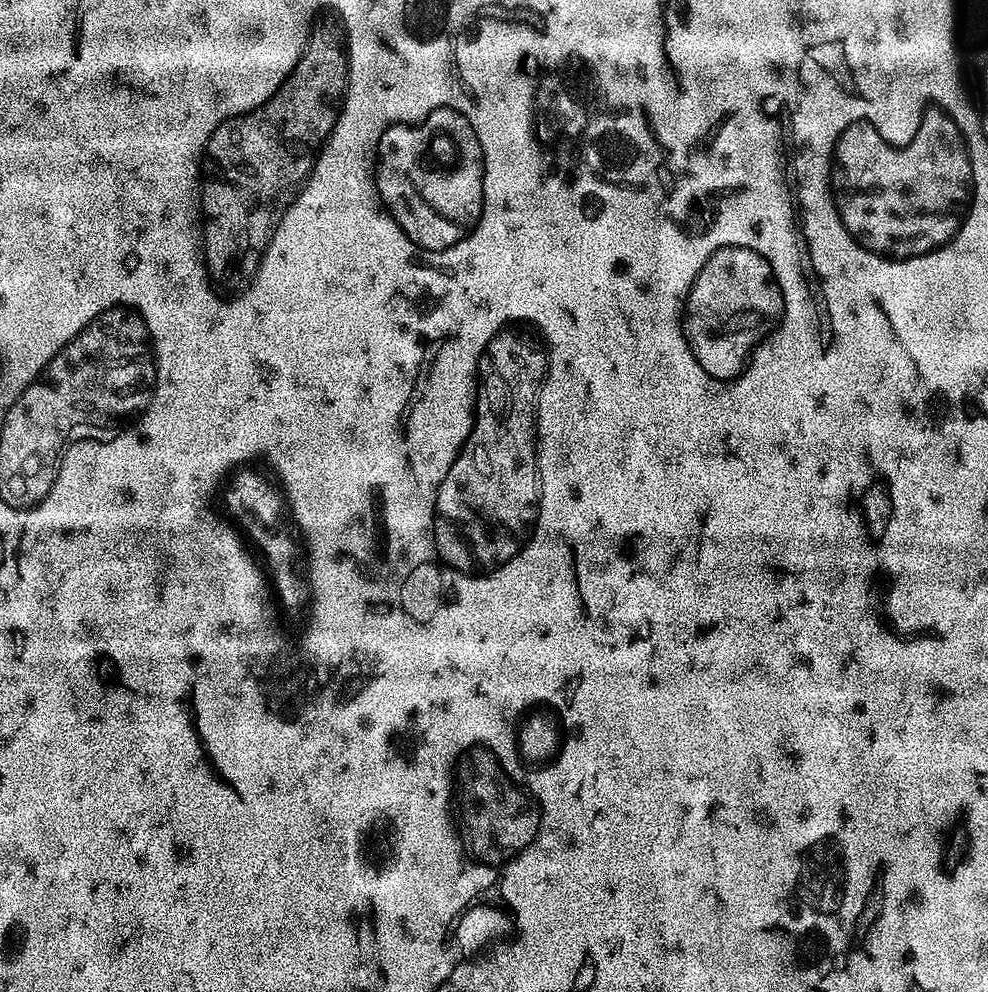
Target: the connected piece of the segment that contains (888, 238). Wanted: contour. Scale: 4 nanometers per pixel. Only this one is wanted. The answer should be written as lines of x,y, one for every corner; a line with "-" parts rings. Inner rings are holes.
943,110
925,111
920,125
920,133
915,141
906,148
893,148
878,134
878,130
867,120
857,120
838,138
834,153
834,163
830,177
832,186
832,199
836,205
836,213
844,224
844,229
849,232
852,239
867,252
874,252
877,256
909,260
911,256
924,256
927,252
935,252
937,248
944,247
953,236
960,230
960,225
966,215
966,209
970,204
970,189
972,188
972,167
968,157
968,149
964,147
964,138
956,129
956,123
950,119
948,113

